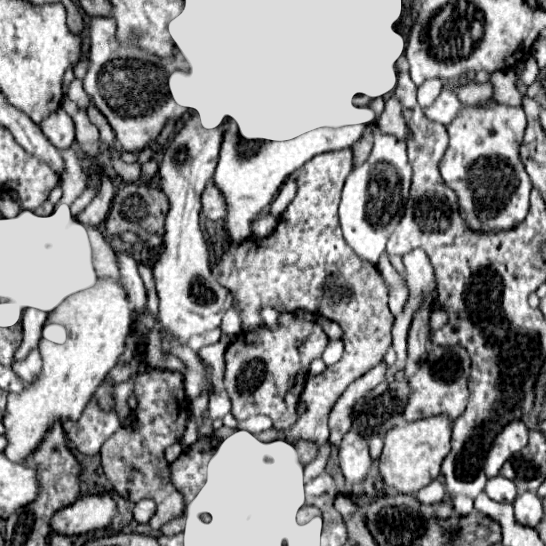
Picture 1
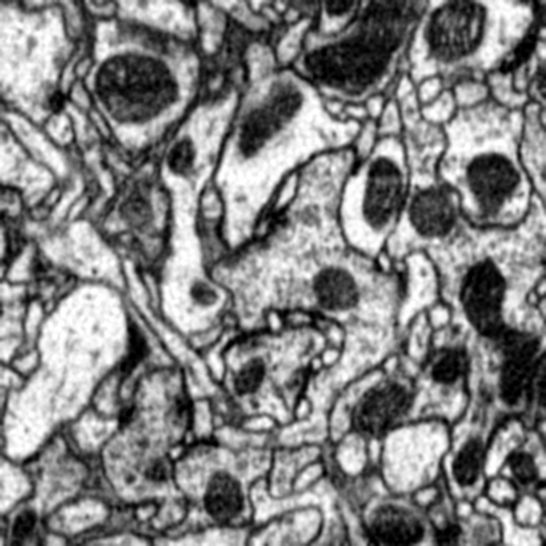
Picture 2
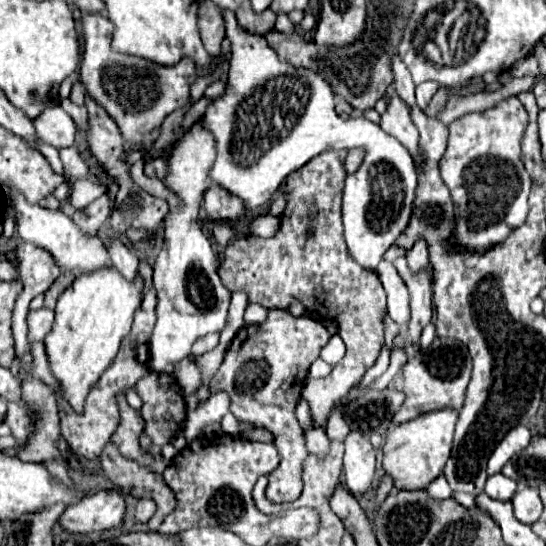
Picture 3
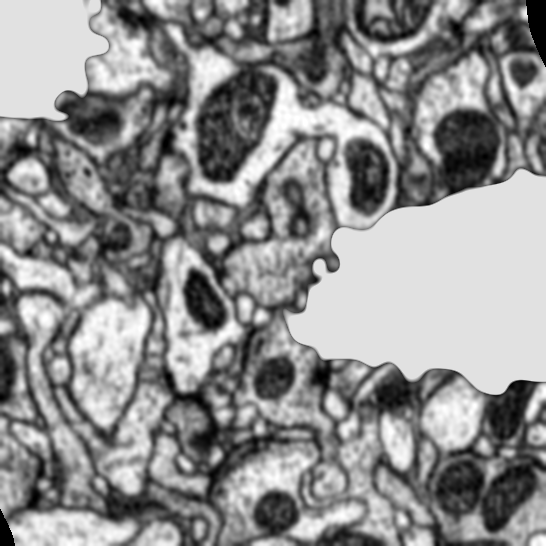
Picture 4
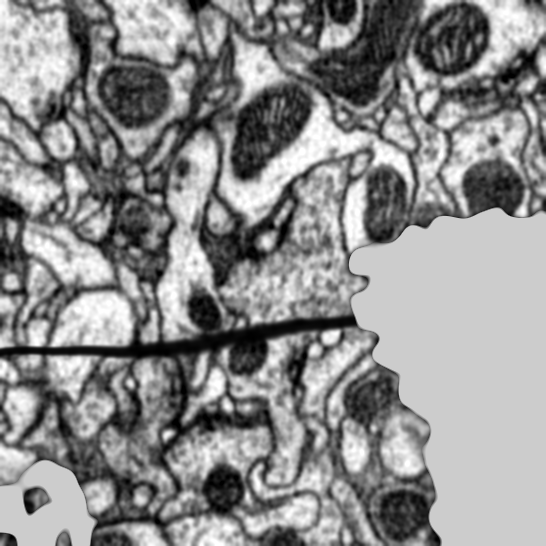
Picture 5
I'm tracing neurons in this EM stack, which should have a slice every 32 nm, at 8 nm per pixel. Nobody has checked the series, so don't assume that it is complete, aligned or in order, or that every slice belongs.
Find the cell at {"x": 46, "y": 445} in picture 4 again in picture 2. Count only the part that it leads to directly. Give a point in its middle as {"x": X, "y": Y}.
{"x": 4, "y": 376}

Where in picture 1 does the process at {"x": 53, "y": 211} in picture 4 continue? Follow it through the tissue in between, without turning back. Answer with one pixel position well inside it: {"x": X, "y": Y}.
{"x": 74, "y": 181}

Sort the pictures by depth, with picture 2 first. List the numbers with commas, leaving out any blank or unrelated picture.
2, 1, 5, 3, 4

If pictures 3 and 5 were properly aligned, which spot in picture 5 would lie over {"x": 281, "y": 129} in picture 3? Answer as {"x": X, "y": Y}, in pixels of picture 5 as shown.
{"x": 282, "y": 138}

